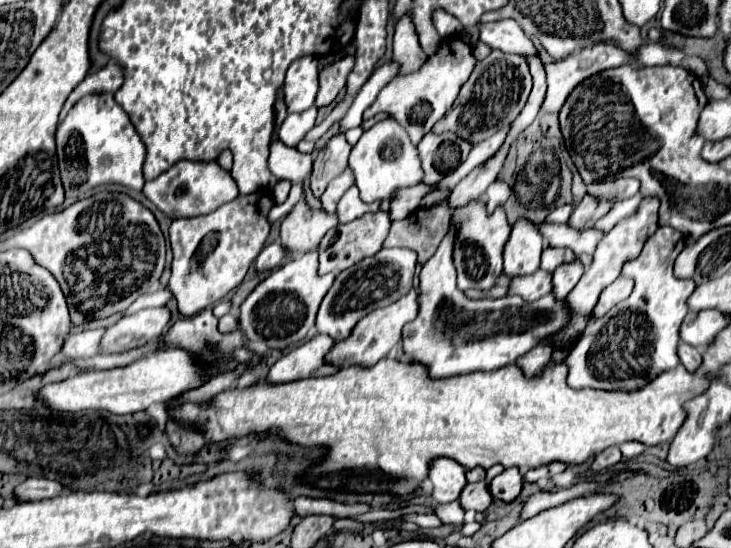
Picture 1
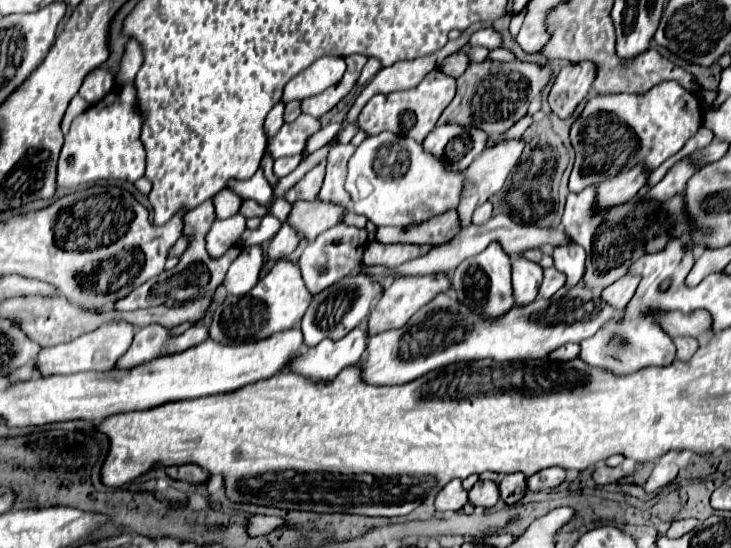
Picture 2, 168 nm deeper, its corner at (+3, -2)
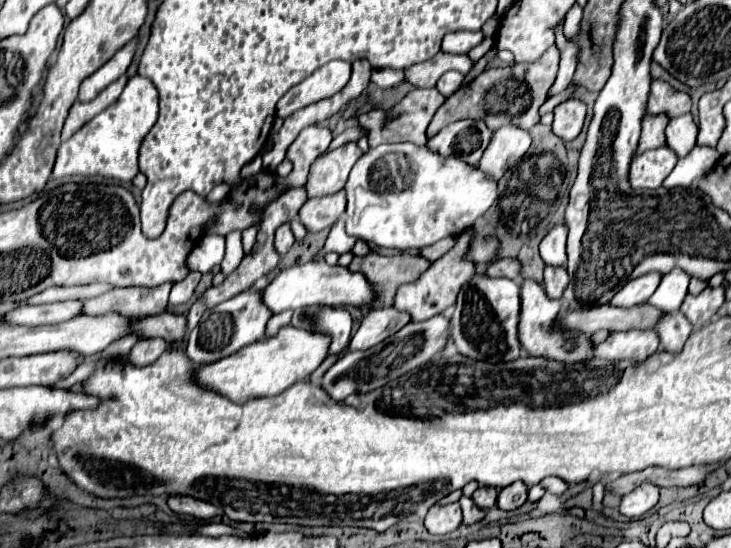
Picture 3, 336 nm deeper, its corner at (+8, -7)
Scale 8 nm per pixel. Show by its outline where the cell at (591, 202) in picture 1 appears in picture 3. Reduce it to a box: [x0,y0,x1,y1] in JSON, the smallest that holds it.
[630,146,678,188]

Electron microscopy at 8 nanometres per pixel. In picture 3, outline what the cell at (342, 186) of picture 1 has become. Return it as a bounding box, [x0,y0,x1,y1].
[306,142,362,198]

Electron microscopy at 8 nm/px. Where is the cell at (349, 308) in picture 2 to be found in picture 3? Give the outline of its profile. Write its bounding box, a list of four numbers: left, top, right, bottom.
[292,308,352,356]

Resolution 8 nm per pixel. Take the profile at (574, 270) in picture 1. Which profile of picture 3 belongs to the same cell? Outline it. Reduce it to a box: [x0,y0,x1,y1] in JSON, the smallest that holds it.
[540,220,568,266]

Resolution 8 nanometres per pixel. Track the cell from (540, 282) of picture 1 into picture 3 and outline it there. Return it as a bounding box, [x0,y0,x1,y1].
[544,266,570,298]

